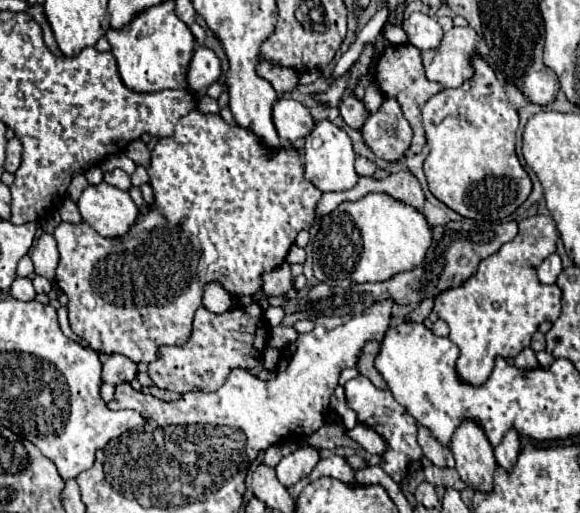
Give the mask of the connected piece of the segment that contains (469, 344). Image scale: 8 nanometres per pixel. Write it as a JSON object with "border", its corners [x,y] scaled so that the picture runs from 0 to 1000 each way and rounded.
{"border":[[[919,421],[895,433],[895,456],[874,472],[860,491],[836,503],[822,530],[788,561],[774,561],[771,569],[750,581],[747,604],[757,612],[760,624],[774,632],[774,663],[791,674],[795,690],[788,698],[784,721],[798,745],[812,752],[833,752],[843,741],[843,729],[853,713],[853,698],[888,698],[916,671],[916,655],[929,643],[929,632],[940,624],[960,624],[967,612],[967,565],[960,558],[940,558],[926,542],[926,519],[957,491],[957,472],[964,456],[950,421]]]}

